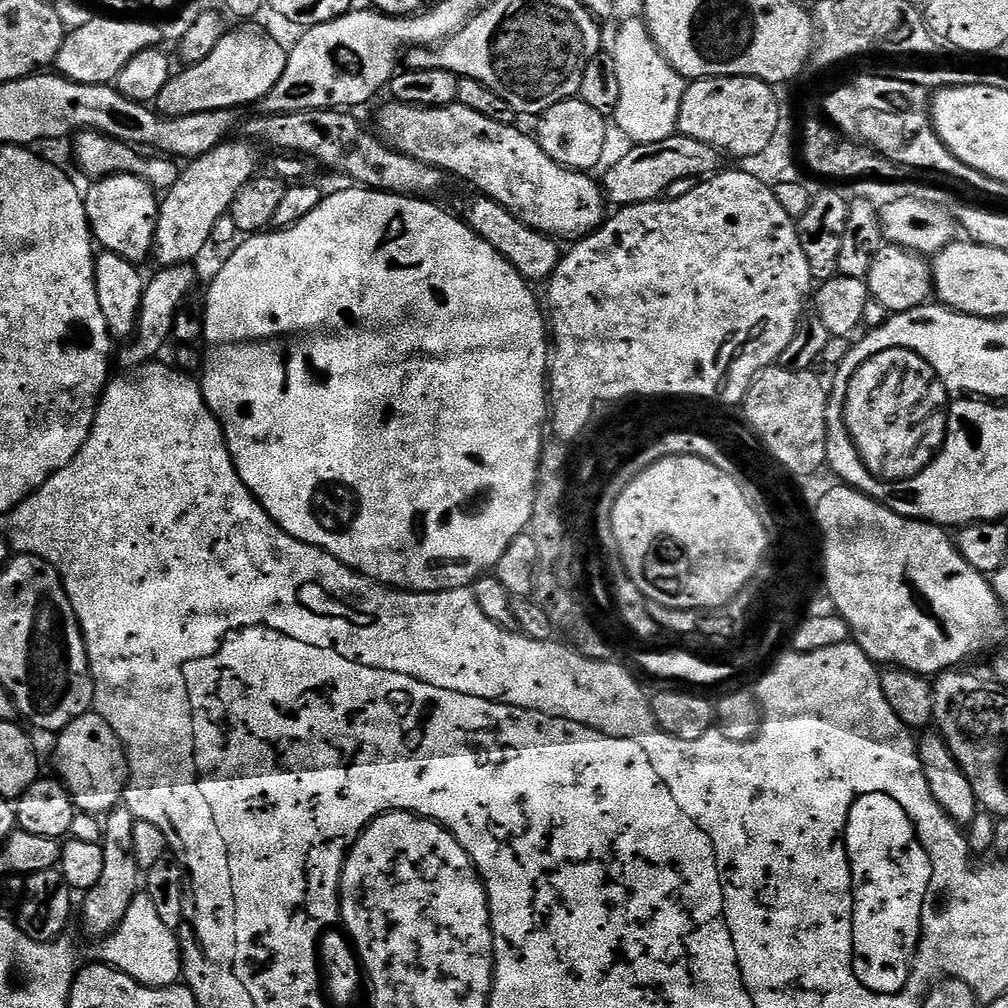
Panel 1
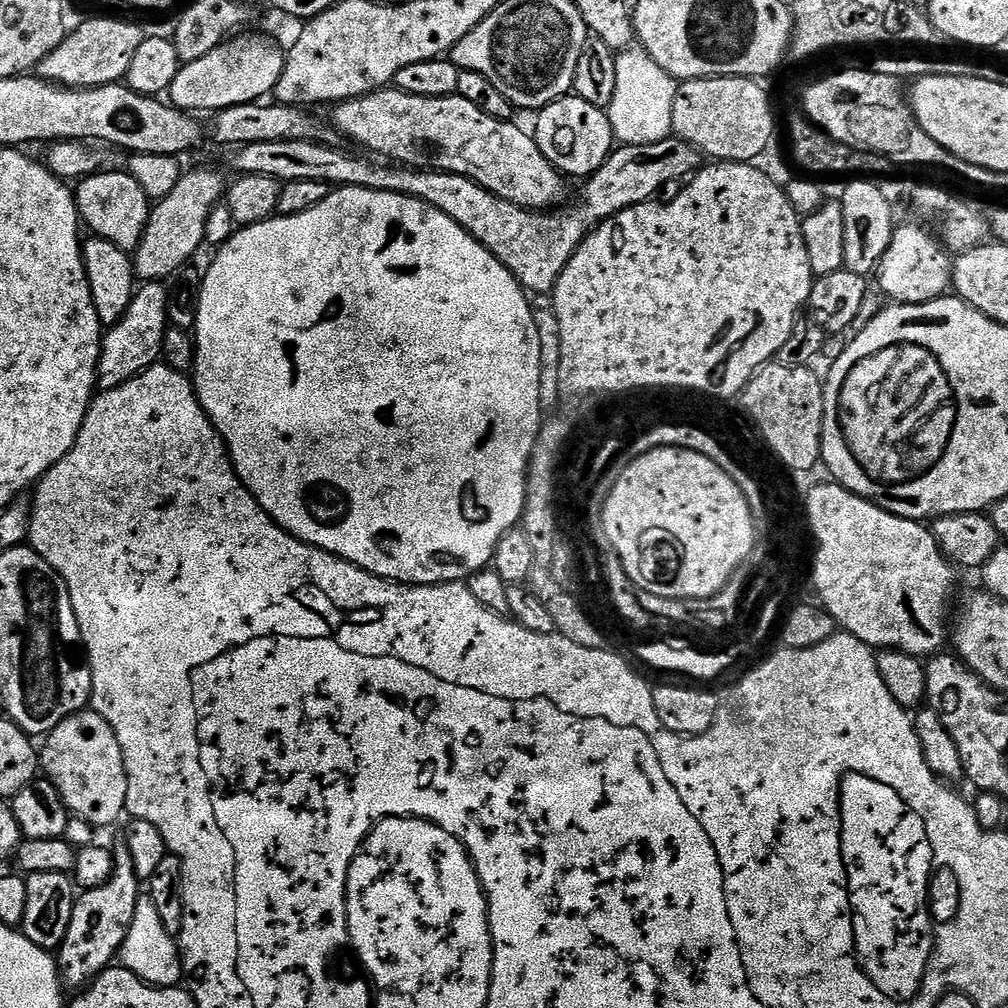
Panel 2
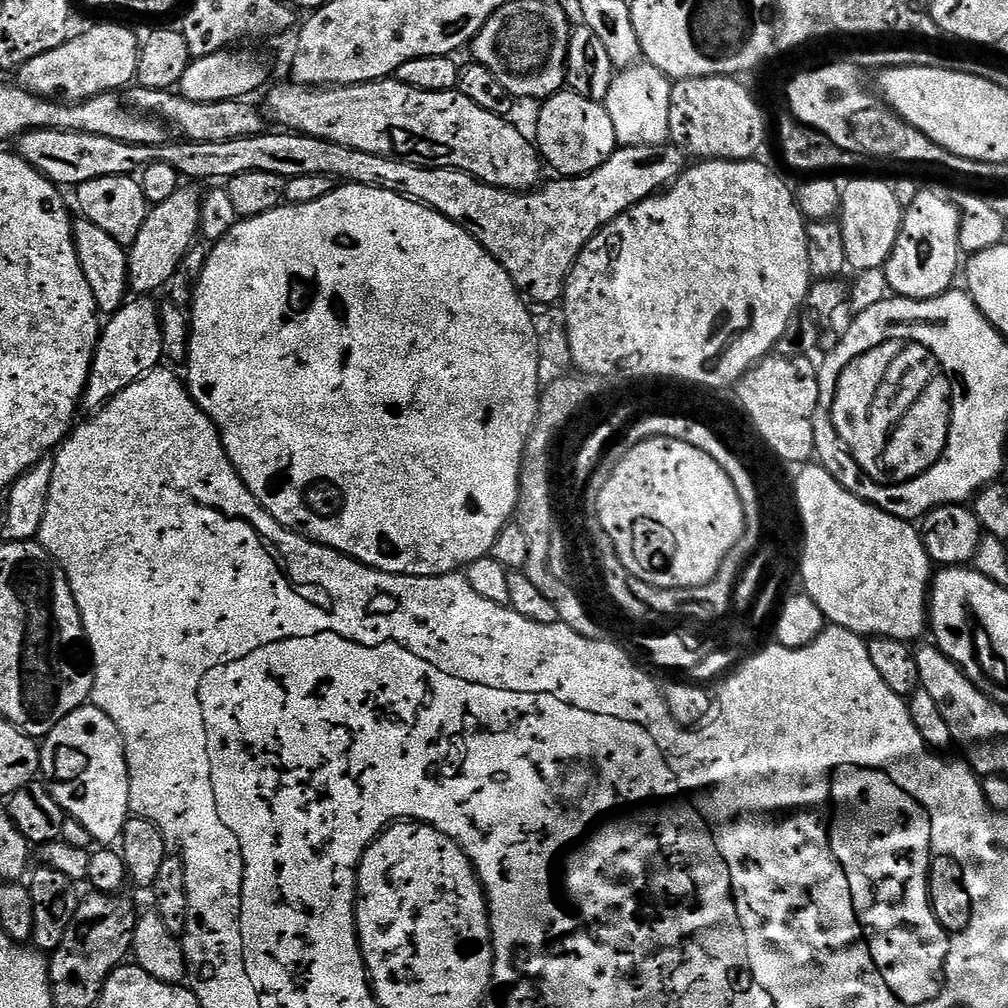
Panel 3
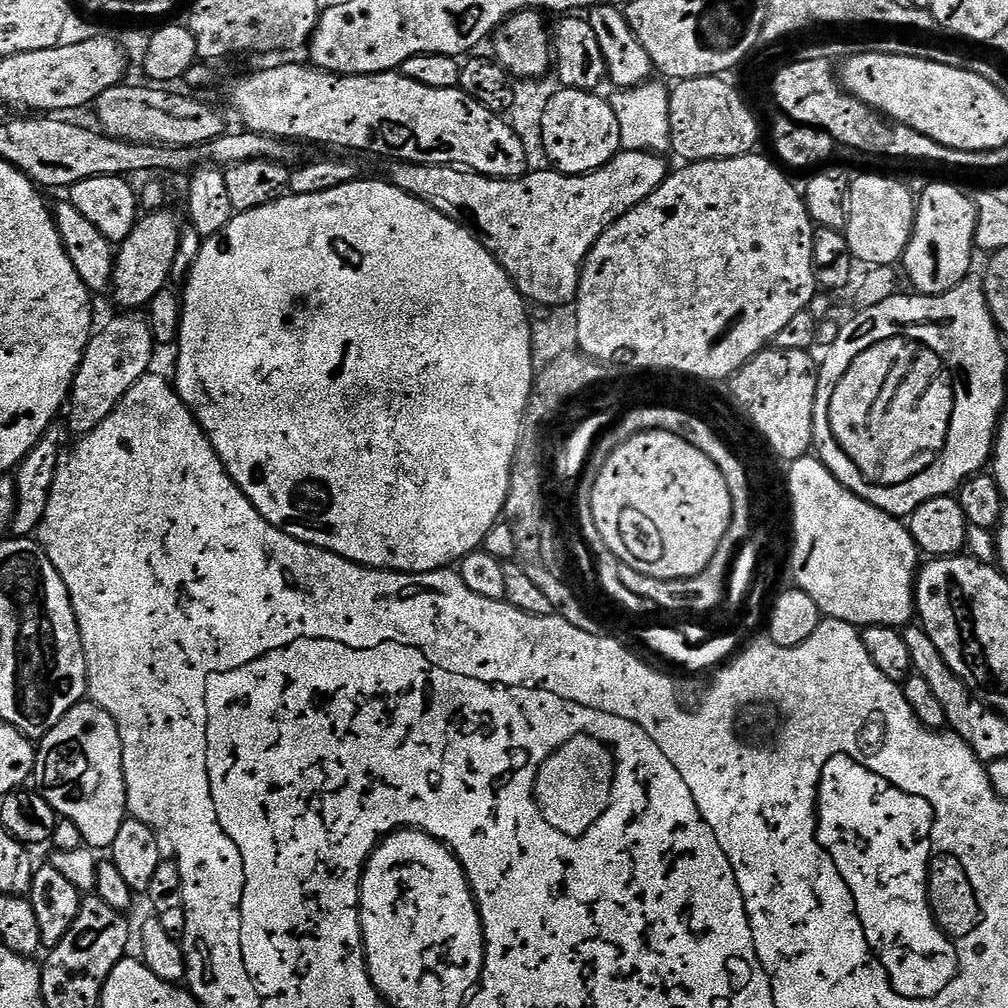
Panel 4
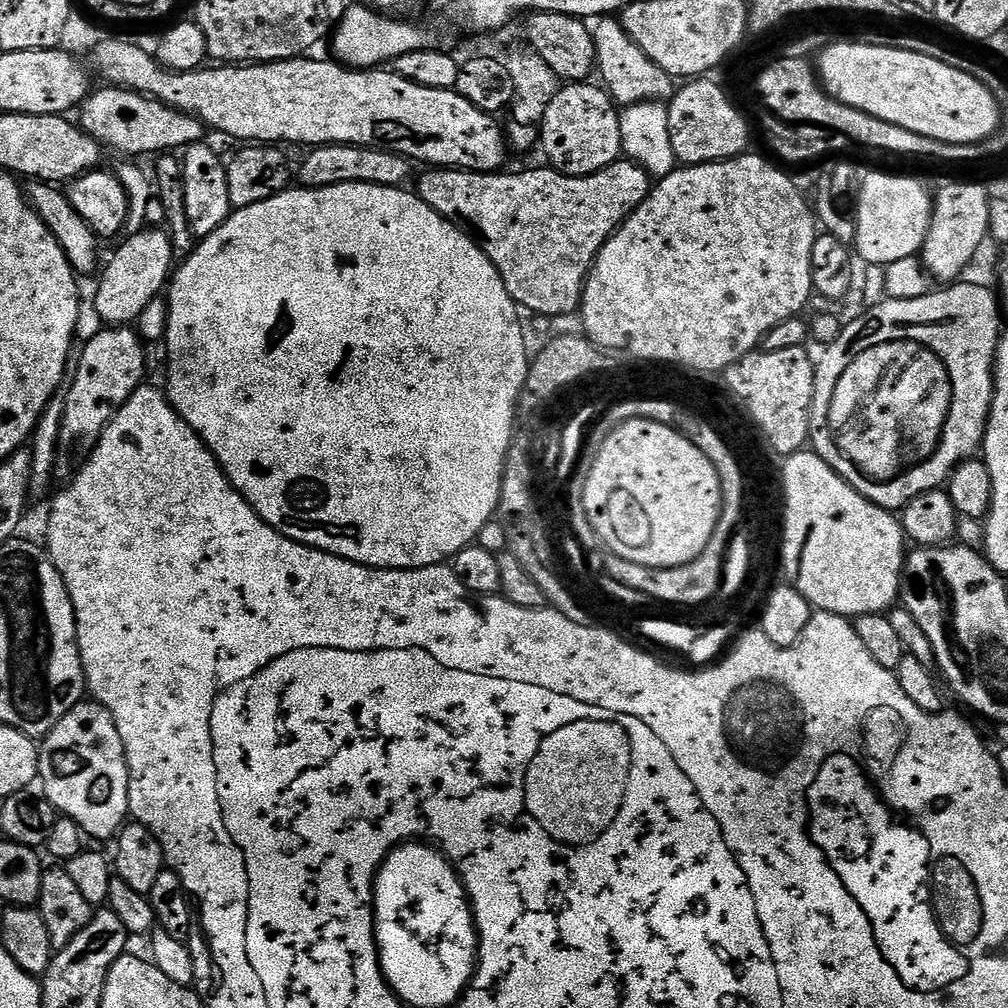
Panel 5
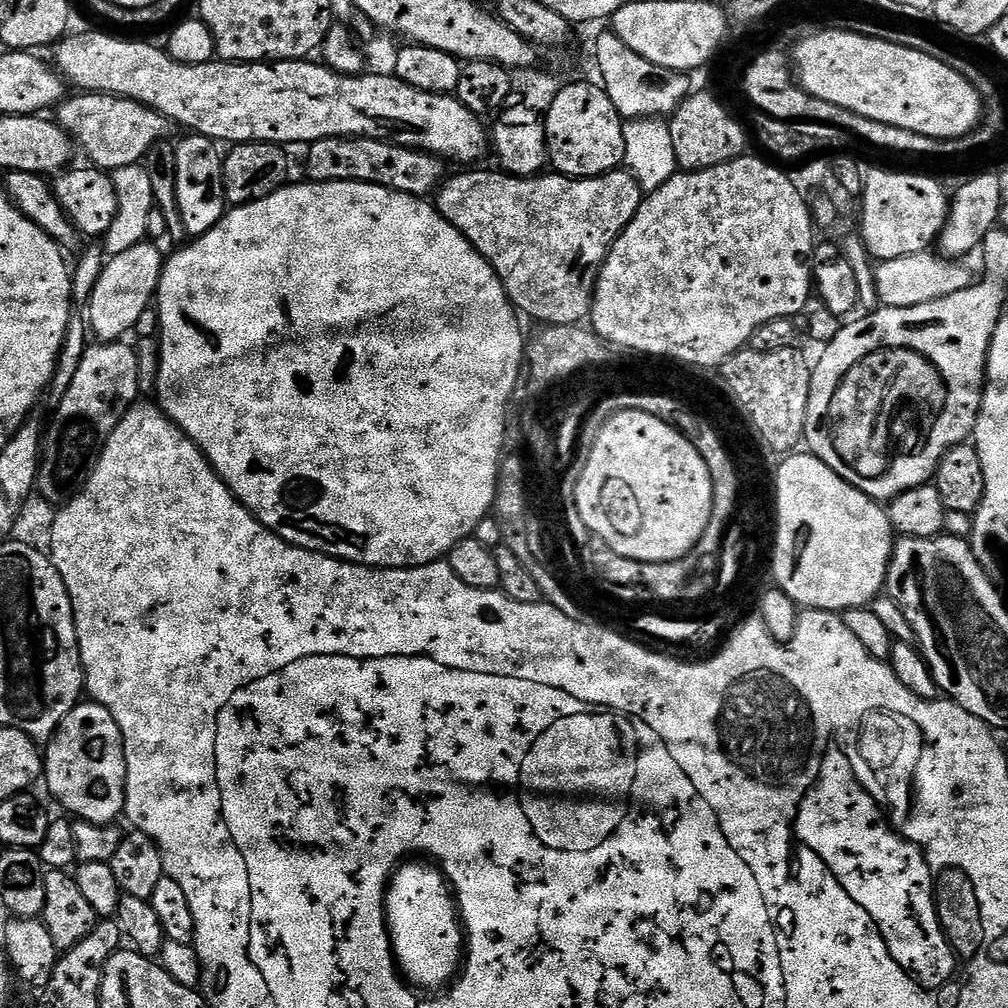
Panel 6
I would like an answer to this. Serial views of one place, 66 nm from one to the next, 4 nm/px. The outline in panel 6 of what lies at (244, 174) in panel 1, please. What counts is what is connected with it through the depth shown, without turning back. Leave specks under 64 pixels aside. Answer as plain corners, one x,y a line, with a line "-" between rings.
143,242
131,246
117,256
107,257
102,274
86,305
86,320
90,332
100,342
120,342
127,332
135,329
142,310
153,307
160,275
164,273
165,253
160,253
155,243

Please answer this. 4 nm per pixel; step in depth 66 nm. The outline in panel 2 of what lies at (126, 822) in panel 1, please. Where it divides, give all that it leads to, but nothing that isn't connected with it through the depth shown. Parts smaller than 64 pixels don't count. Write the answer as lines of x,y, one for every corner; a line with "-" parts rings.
123,842
112,848
114,870
110,878
101,888
83,889
76,897
74,914
70,918
70,930
66,930
66,938
58,949
58,963
60,965
60,979
65,989
83,990
96,979
98,974
105,972
119,957
120,948
126,942
130,926
134,922
134,914
138,902
142,898
142,882
134,870
134,858
130,858
130,850

